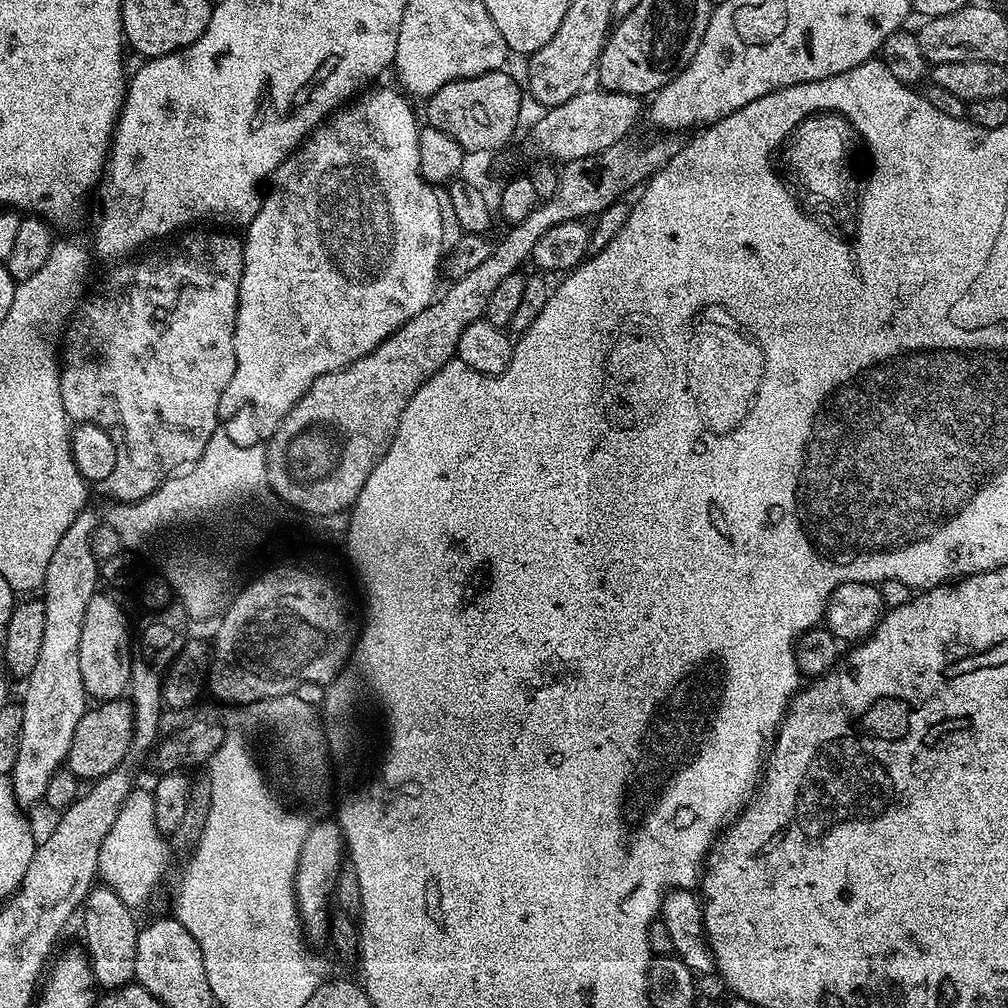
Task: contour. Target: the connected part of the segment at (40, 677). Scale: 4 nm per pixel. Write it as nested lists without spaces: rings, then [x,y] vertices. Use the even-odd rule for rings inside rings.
[[[85,510],[70,522],[70,530],[62,534],[58,547],[50,557],[50,566],[46,566],[46,578],[42,585],[42,599],[46,614],[46,626],[42,629],[42,646],[38,649],[38,662],[26,678],[22,710],[22,730],[18,738],[18,758],[10,773],[12,793],[21,809],[28,810],[31,804],[39,805],[44,799],[51,778],[67,761],[70,742],[74,742],[74,730],[86,711],[86,693],[82,686],[82,669],[78,667],[78,642],[82,642],[82,618],[86,618],[86,606],[90,598],[97,595],[98,561],[90,550],[90,538],[94,534],[98,517],[91,510]]]

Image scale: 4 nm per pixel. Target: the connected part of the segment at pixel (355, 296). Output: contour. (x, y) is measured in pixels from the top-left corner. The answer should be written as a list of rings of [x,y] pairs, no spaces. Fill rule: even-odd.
[[[376,88],[365,91],[363,94],[357,95],[351,102],[339,107],[327,120],[324,120],[318,127],[315,128],[309,135],[308,139],[296,149],[292,155],[287,156],[281,162],[276,171],[270,177],[270,183],[267,185],[266,191],[263,193],[260,201],[260,209],[258,214],[251,222],[246,225],[246,232],[248,236],[243,237],[244,242],[244,269],[242,270],[242,282],[238,290],[238,314],[236,315],[236,325],[234,326],[234,378],[230,378],[230,386],[226,386],[226,390],[222,390],[222,398],[218,402],[218,414],[220,420],[226,422],[230,419],[244,403],[248,403],[252,407],[252,420],[256,423],[256,428],[261,432],[264,438],[270,437],[274,434],[274,430],[280,425],[280,420],[291,410],[298,402],[298,398],[302,398],[302,394],[306,394],[306,390],[310,390],[310,386],[319,376],[325,376],[331,372],[336,372],[340,368],[345,368],[354,363],[358,358],[362,358],[366,354],[370,354],[373,350],[382,343],[386,338],[390,338],[390,334],[394,334],[406,322],[410,322],[410,318],[414,318],[414,314],[422,314],[422,310],[426,310],[429,304],[433,303],[436,292],[436,271],[441,271],[442,268],[442,253],[444,248],[444,216],[440,213],[440,204],[442,208],[442,200],[436,197],[437,189],[433,185],[427,184],[423,178],[420,177],[420,163],[418,162],[418,134],[421,130],[421,125],[416,124],[416,116],[412,113],[412,108],[409,97],[403,91],[392,88]]]

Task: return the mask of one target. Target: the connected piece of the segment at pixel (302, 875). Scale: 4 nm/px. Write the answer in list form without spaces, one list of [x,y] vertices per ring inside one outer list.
[[[321,819],[306,834],[306,842],[302,846],[302,854],[298,858],[296,871],[296,907],[300,922],[309,937],[329,935],[329,915],[334,904],[333,892],[336,880],[342,875],[342,867],[346,864],[346,845],[344,832],[335,819]]]

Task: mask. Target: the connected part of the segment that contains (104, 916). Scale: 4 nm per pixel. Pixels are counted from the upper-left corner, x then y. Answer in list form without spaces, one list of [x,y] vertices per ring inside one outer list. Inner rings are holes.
[[[96,886],[93,887],[91,892],[88,893],[88,896],[85,897],[82,905],[82,917],[84,916],[84,948],[83,951],[88,957],[88,964],[92,968],[92,979],[97,985],[101,984],[101,989],[111,990],[113,988],[121,988],[127,984],[133,983],[136,979],[136,971],[134,970],[134,958],[138,954],[138,923],[134,917],[133,909],[126,906],[126,902],[122,902],[122,898],[118,898],[118,894],[114,894],[114,890],[107,886]]]

